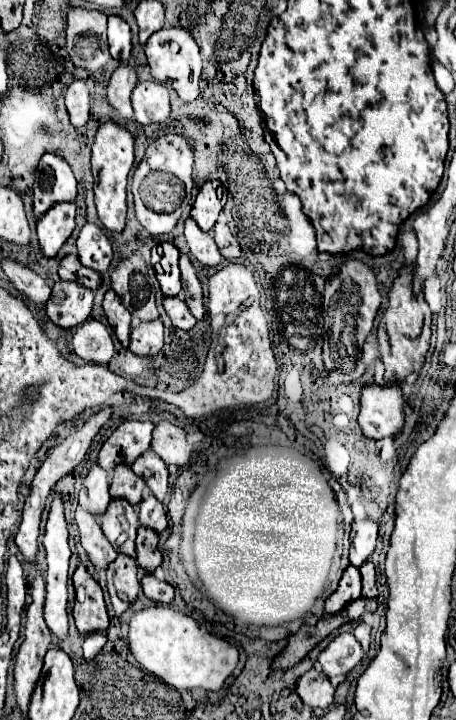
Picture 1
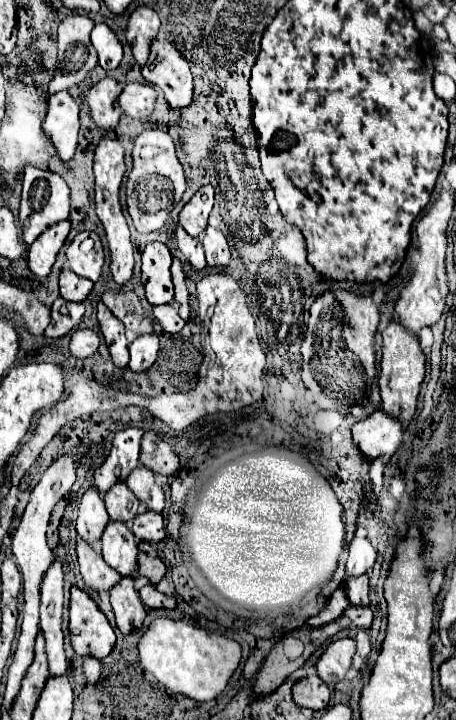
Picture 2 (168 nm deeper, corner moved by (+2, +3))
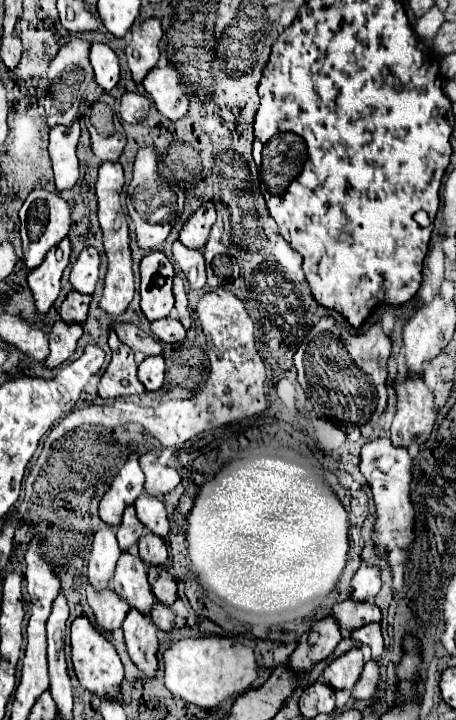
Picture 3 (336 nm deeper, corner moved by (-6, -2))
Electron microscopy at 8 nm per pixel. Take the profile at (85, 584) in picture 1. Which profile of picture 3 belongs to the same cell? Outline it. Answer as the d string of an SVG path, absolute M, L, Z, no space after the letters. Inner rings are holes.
M80 616L72 622L72 652L70 652L70 656L72 656L76 678L78 678L82 688L90 690L100 700L124 702L122 690L120 690L120 684L122 684L122 678L124 678L124 666L122 666L114 646L84 616Z

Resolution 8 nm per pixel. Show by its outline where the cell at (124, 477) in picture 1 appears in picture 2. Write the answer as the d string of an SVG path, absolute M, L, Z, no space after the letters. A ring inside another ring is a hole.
M116 483L110 491L106 491L104 503L110 519L116 519L116 521L134 519L138 513L138 499L136 495L132 495L132 491L128 491L126 483Z

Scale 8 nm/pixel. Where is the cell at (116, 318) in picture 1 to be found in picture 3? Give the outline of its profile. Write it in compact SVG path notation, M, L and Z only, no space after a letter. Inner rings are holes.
M110 330L108 344L112 350L112 360L98 384L98 396L100 398L120 398L134 394L140 396L144 392L144 386L136 376L134 352L116 338L114 330Z

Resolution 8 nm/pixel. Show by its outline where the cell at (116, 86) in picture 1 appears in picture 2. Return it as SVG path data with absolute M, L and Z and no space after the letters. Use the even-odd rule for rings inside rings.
M106 77L100 83L96 83L86 95L88 105L92 109L94 123L106 131L114 129L122 115L120 105L118 105L120 91L122 91L122 83L112 77Z

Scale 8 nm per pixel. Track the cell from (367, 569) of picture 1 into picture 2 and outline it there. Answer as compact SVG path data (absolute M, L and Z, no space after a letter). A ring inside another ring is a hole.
M368 575L346 577L346 579L344 579L344 585L346 585L348 599L350 599L352 605L368 605L368 603L370 603L370 599L368 599L368 593L370 593Z

